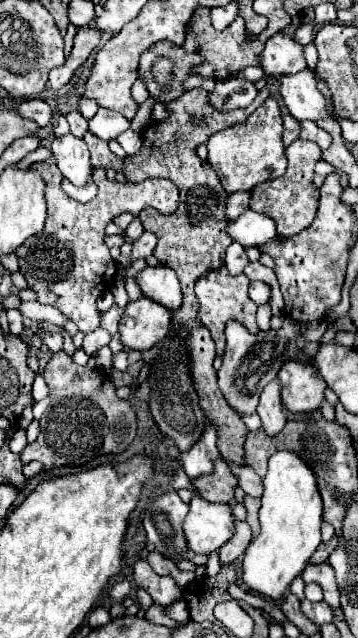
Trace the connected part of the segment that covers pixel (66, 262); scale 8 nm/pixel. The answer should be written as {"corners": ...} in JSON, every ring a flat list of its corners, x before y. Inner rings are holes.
{"corners":[[49,156,45,162,39,162,39,164,33,164,33,170,41,174,41,178,45,180,45,200,47,200,47,222,45,222,45,228,29,238,19,250,17,250,17,258,19,258,19,268,21,268,21,274,25,276,25,280,29,282,29,288,37,292,37,300,43,302,43,304,51,304,55,308,59,308,65,316,69,316,81,332,89,334,93,332,95,328,99,328,99,310,97,310,97,290,99,290,99,296,107,290,107,278,113,278,115,282,115,276,117,276,117,264,115,260,111,258,109,254,109,248,105,244,105,226,119,214,125,212,131,212,135,217,138,217,139,213,145,206,153,206,157,208,159,212,163,214,171,214,177,210,177,204,179,204,179,192,177,192,177,186,171,182,171,180,145,180,145,182,139,182,139,184,119,184,119,182,109,182,105,178,105,172,101,168,94,170,92,180,97,186,99,186,99,194,87,202,87,204,81,204,81,202,75,202,73,198,69,198,63,190,61,190,61,172,57,170,57,164,53,164,53,156]]}

